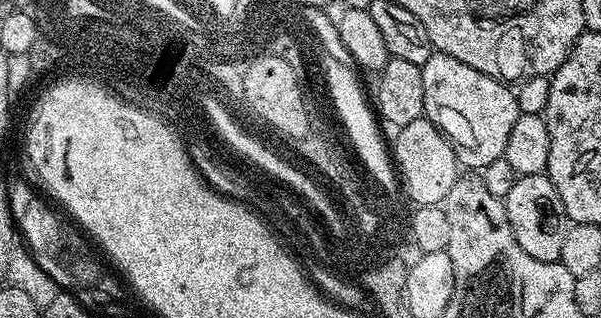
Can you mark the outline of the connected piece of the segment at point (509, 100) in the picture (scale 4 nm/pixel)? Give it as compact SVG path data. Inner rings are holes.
M434 51L431 57L427 57L427 61L423 66L421 66L421 72L423 73L423 105L425 106L424 118L430 119L430 121L432 121L432 123L444 133L446 139L453 144L454 148L456 148L458 160L460 160L464 166L465 163L469 166L466 168L480 169L487 165L491 165L491 161L502 158L505 154L505 142L507 141L507 137L511 133L511 129L515 125L515 121L520 115L522 115L521 110L517 108L517 96L514 88L502 83L500 79L492 79L483 73L479 73L479 69L471 69L471 65L463 65L463 61L455 61L455 57L447 57L447 53L443 53L442 51Z

